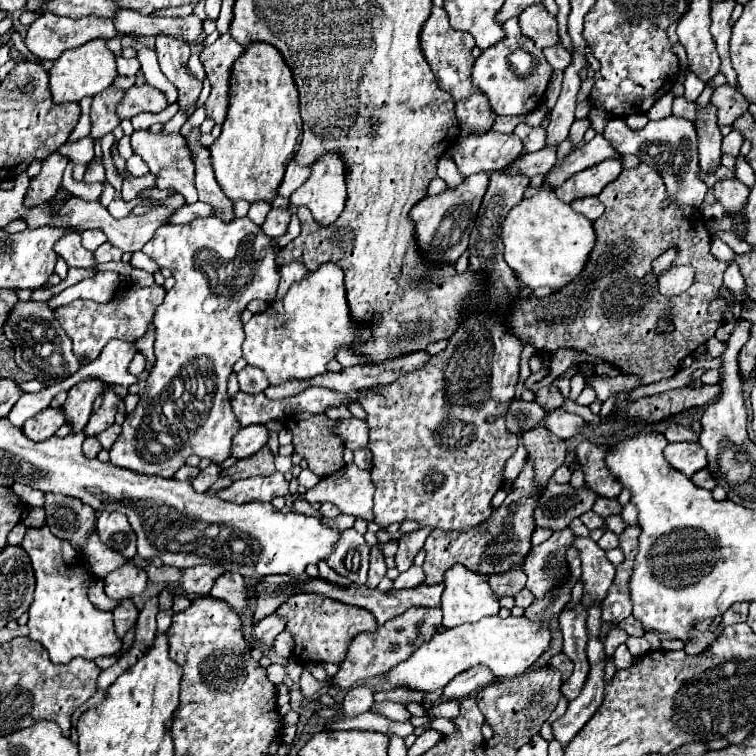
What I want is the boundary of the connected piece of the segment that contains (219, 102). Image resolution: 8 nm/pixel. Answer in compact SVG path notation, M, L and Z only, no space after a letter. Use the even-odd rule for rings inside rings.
M221 34L211 46L207 46L201 52L201 62L205 66L205 72L211 80L211 94L205 104L205 112L209 118L215 120L215 124L223 124L227 116L227 98L229 98L229 78L231 78L231 66L239 56L243 56L245 48L233 40L229 34Z

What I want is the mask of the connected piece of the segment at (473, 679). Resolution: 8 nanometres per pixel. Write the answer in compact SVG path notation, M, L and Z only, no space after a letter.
M485 666L469 668L469 672L461 672L461 676L455 676L445 686L443 696L451 698L451 700L461 700L461 698L467 698L469 694L473 694L493 682L497 682L497 678L489 672L489 668L485 668Z

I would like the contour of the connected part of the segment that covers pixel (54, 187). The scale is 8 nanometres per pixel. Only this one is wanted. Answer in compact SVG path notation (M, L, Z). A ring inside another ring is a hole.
M53 152L53 156L45 158L39 176L33 178L31 184L29 184L29 190L27 190L27 196L25 196L27 206L45 204L59 190L61 176L63 176L67 162L69 162L69 158L61 156L59 152Z

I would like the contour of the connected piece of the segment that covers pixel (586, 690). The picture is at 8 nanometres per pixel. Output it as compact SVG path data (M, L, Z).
M597 600L597 602L593 602L591 606L589 606L589 612L587 612L587 636L589 636L589 640L587 640L587 658L589 658L589 666L591 666L591 670L589 670L589 676L587 676L587 682L585 682L585 686L583 686L583 690L581 690L581 694L569 704L569 708L567 708L567 712L565 712L565 716L561 716L555 724L553 724L553 736L555 736L555 740L557 742L561 742L561 746L567 746L573 738L575 738L575 734L587 724L587 720L599 710L599 706L601 706L601 702L603 702L603 696L605 696L605 664L603 664L603 658L605 658L605 652L603 652L603 642L601 642L601 600Z

